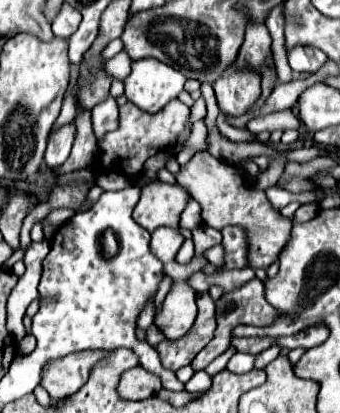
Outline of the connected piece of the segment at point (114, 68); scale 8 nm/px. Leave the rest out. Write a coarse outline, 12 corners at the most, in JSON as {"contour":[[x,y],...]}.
{"contour":[[124,51],[106,63],[112,79],[124,81],[132,65]]}

